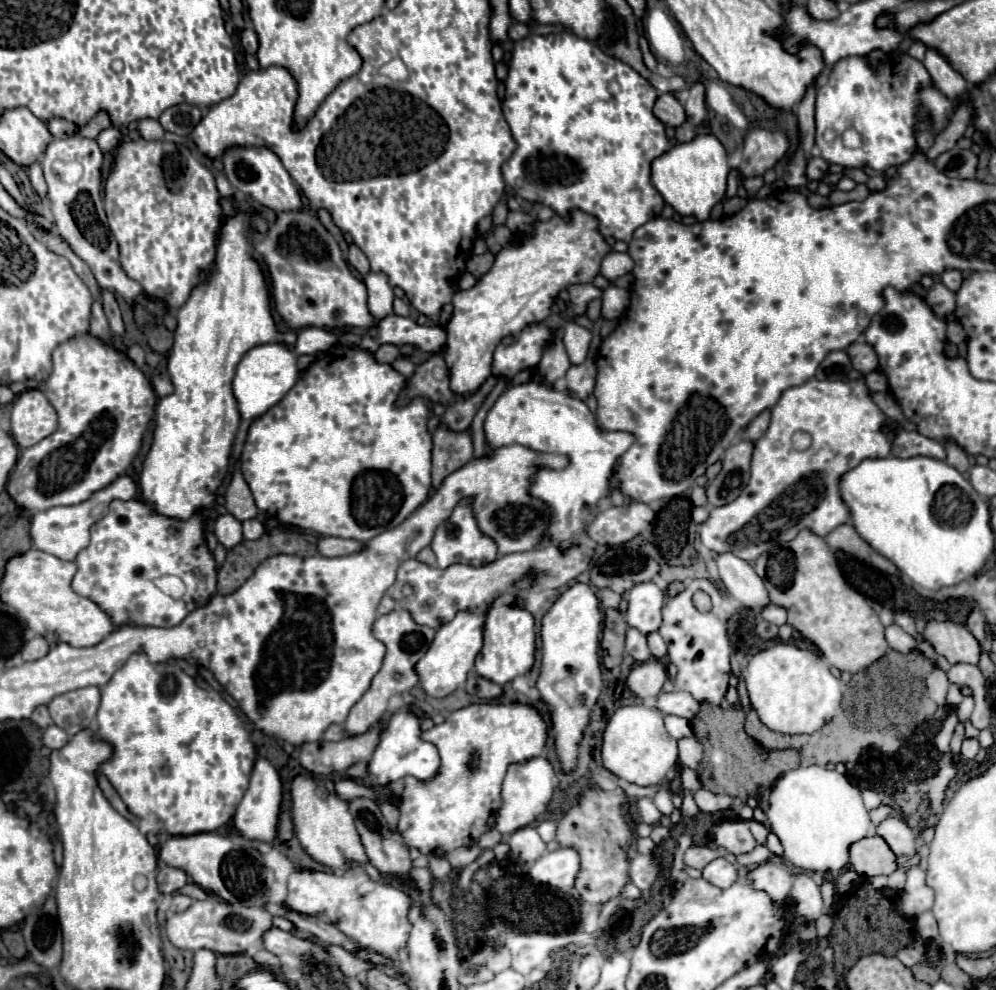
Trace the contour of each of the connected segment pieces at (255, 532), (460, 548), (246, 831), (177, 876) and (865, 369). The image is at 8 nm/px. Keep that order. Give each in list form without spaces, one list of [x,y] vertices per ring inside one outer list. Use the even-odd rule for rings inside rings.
[[[244,520],[242,522],[242,526],[244,526],[244,538],[246,540],[256,540],[256,538],[260,538],[262,534],[264,534],[264,524],[260,524],[258,520]]]
[[[472,498],[460,500],[458,506],[454,508],[452,516],[436,528],[436,534],[432,538],[430,548],[436,554],[436,566],[438,568],[448,568],[450,564],[456,564],[456,562],[470,564],[470,566],[484,566],[484,564],[490,564],[498,558],[496,542],[492,538],[488,538],[476,524],[476,516],[472,510]]]
[[[256,762],[252,778],[250,778],[250,788],[244,794],[244,798],[238,804],[238,810],[234,814],[234,826],[248,840],[272,842],[274,834],[276,834],[276,824],[278,824],[280,800],[282,800],[282,784],[280,784],[280,776],[276,774],[274,766],[270,762]]]
[[[160,866],[158,870],[158,890],[168,896],[168,894],[174,894],[176,890],[184,888],[188,882],[188,876],[184,870],[178,870],[178,868],[170,868],[170,866]]]
[[[854,342],[852,346],[848,346],[846,350],[854,362],[854,368],[860,370],[862,374],[870,374],[874,370],[878,370],[878,354],[874,352],[874,348],[866,342]]]

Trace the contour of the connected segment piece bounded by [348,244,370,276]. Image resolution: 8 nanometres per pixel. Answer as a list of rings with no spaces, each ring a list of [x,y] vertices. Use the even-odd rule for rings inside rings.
[[[350,246],[350,252],[348,252],[348,262],[362,274],[366,276],[370,272],[370,264],[368,264],[368,258],[362,254],[362,250],[358,246]]]

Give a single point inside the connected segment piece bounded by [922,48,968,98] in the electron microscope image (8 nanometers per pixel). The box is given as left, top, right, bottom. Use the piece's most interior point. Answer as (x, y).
(952, 83)

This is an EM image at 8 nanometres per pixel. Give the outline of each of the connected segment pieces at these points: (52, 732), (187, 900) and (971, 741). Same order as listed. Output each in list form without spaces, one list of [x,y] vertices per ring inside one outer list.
[[[52,724],[52,726],[48,726],[48,728],[44,730],[42,742],[44,742],[48,748],[56,750],[56,748],[62,748],[62,746],[68,742],[68,734],[66,734],[62,728],[58,728],[58,726]]]
[[[176,894],[176,896],[170,898],[170,912],[182,912],[182,910],[186,910],[192,902],[194,902],[194,900],[192,900],[190,896],[186,896],[186,894]]]
[[[966,738],[966,742],[962,744],[962,756],[964,756],[966,760],[972,760],[978,752],[980,752],[980,742],[978,742],[978,738]]]

